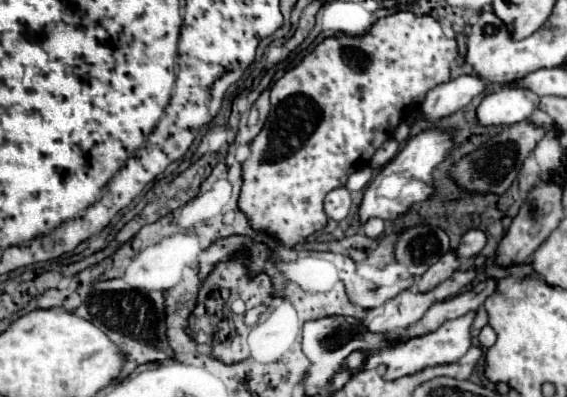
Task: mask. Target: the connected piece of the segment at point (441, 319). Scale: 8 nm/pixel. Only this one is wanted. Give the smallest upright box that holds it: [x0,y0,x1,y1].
[395,279,495,341]

